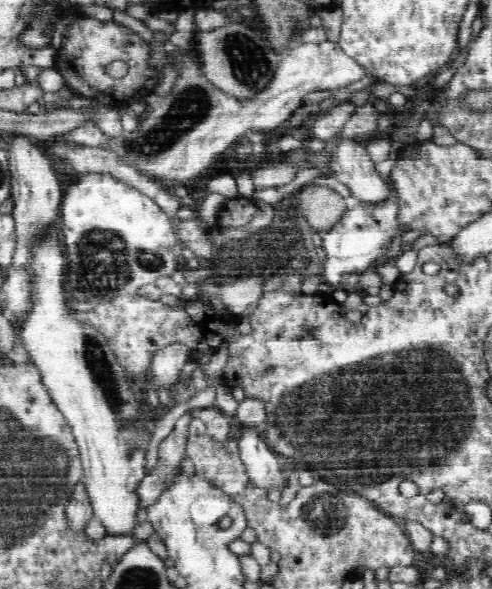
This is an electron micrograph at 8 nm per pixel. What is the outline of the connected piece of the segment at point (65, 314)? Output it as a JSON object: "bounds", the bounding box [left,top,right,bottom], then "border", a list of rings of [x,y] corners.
{"bounds":[22,221,152,535],"border":[[[57,221],[51,231],[51,239],[35,245],[35,259],[30,268],[35,277],[36,295],[34,307],[30,309],[30,317],[23,328],[22,339],[28,358],[34,361],[39,368],[43,385],[49,390],[49,394],[58,409],[62,411],[63,418],[70,423],[74,440],[78,445],[79,455],[84,471],[83,484],[86,487],[92,511],[99,517],[106,528],[106,533],[126,533],[133,535],[137,527],[137,513],[139,501],[138,485],[145,477],[145,451],[149,445],[152,433],[144,429],[146,416],[150,416],[143,403],[138,402],[133,390],[128,386],[129,380],[122,365],[116,361],[108,342],[104,340],[99,331],[91,325],[80,324],[76,320],[75,312],[67,307],[67,295],[63,289],[63,244],[57,234],[59,228]]]}

